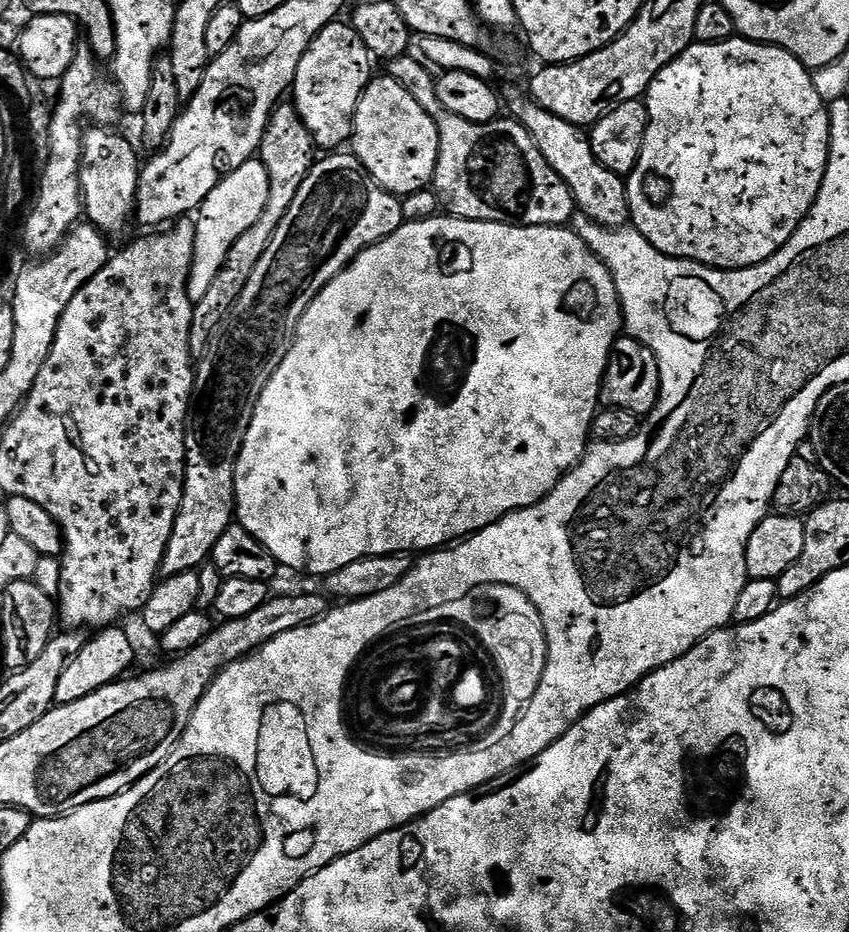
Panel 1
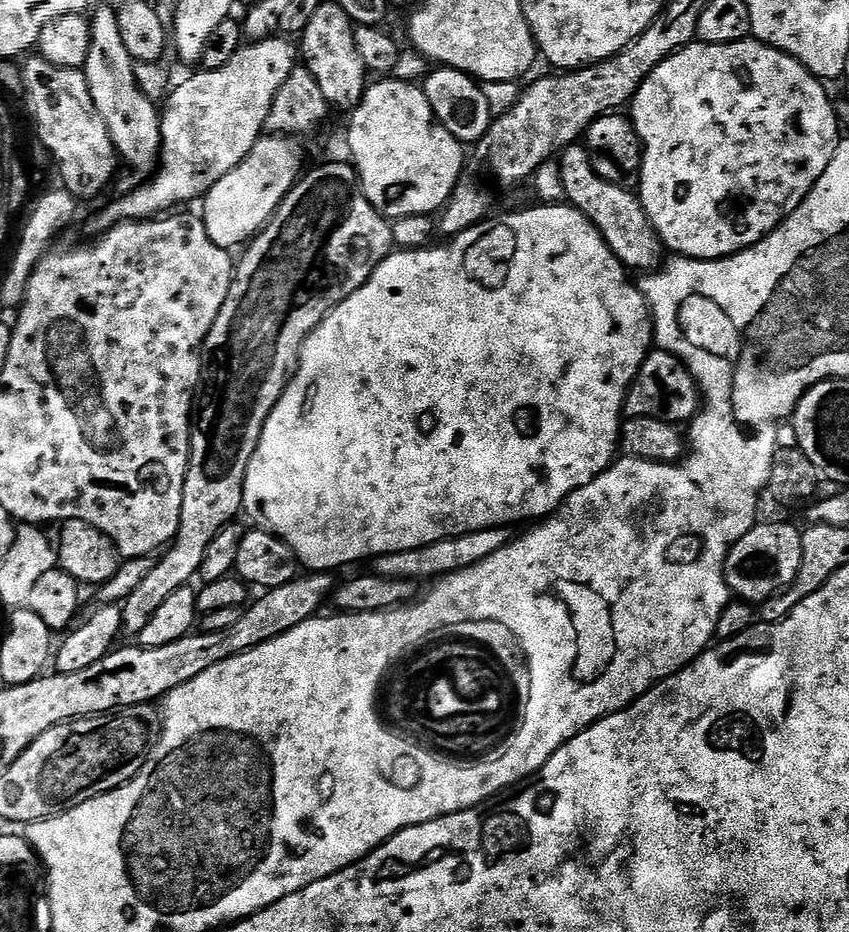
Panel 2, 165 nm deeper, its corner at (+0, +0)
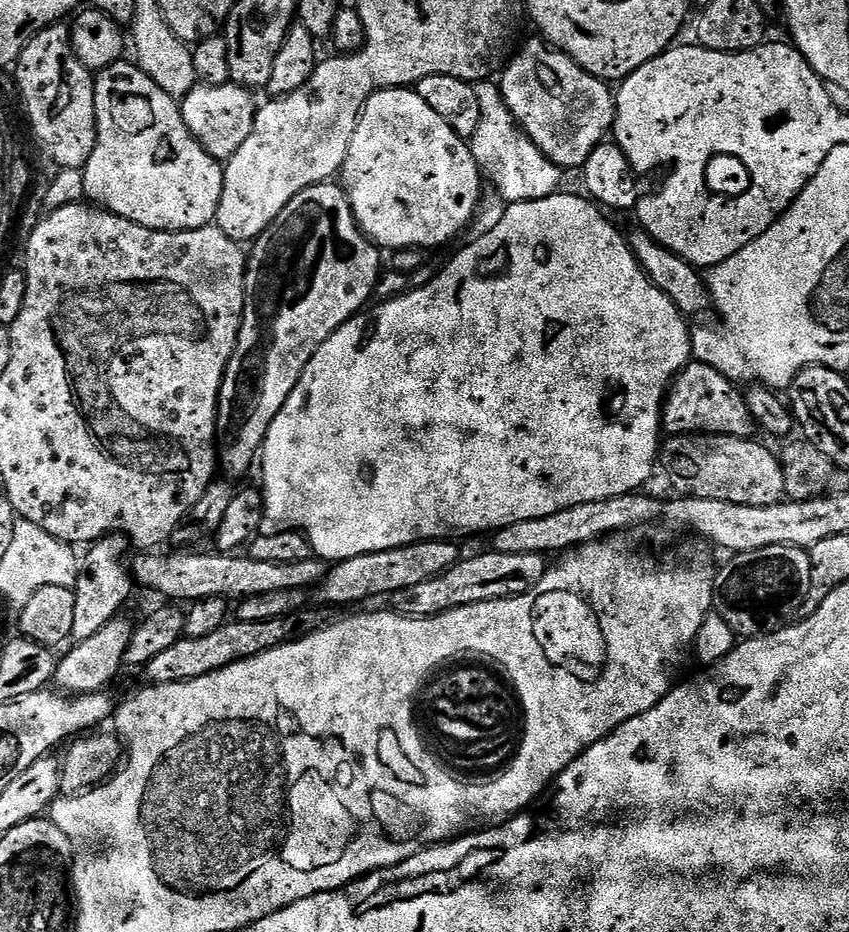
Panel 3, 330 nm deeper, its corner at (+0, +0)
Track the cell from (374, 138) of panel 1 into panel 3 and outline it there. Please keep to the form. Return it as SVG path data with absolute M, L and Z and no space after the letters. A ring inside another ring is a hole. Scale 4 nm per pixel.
M411 87L382 88L367 100L364 104L364 109L360 112L360 120L356 124L354 138L350 142L348 156L344 159L343 176L342 187L344 193L348 196L350 206L354 210L356 221L360 223L360 228L364 231L364 235L373 244L384 250L395 250L397 248L429 250L428 248L440 248L443 244L450 243L471 222L472 215L475 214L476 207L480 204L480 180L482 181L482 173L480 167L474 162L474 154L469 141L463 136L454 134L454 130L450 130L450 126L446 126L446 122L442 122L442 118L438 118L438 114L434 114L434 110L430 110L430 106L426 106L426 102L422 102L420 95Z

